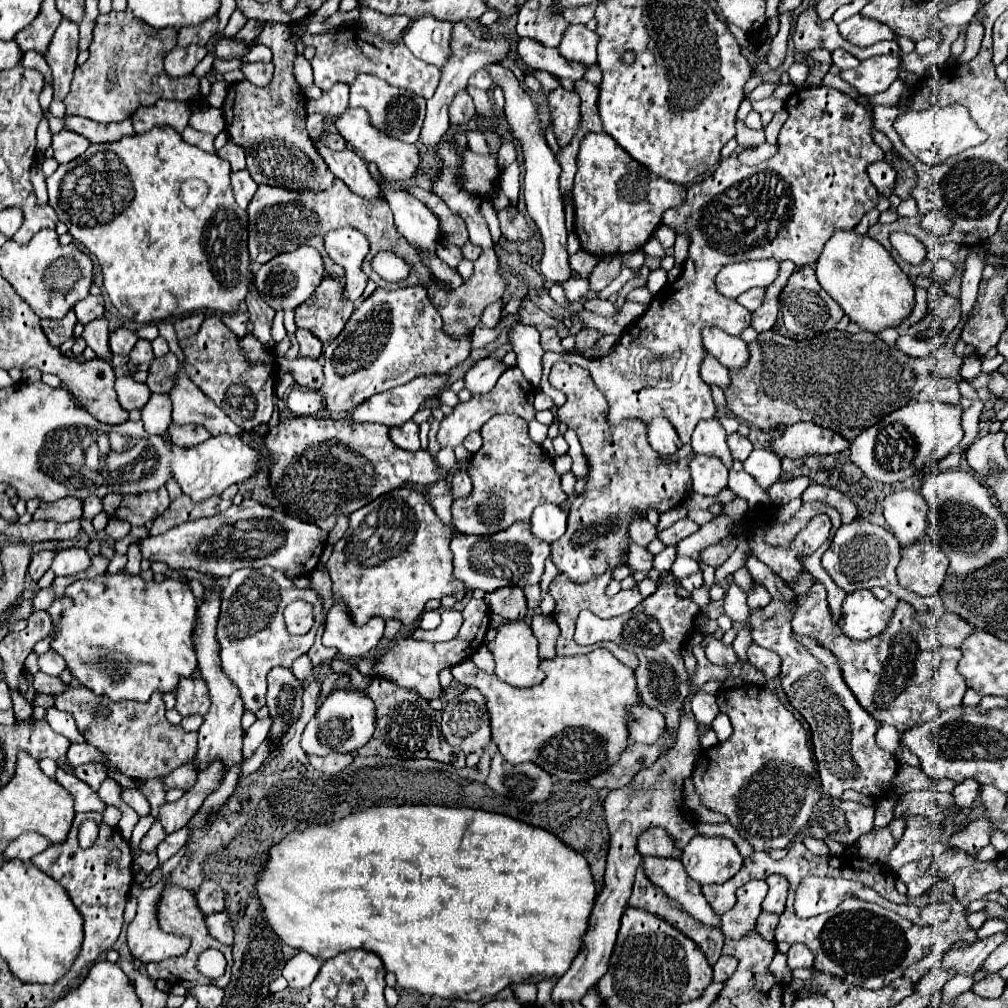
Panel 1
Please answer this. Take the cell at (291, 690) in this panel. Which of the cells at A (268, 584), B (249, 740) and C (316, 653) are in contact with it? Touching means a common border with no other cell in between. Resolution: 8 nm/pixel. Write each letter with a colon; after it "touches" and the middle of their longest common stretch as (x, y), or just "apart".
A: touches (267, 680)
B: touches (269, 727)
C: apart

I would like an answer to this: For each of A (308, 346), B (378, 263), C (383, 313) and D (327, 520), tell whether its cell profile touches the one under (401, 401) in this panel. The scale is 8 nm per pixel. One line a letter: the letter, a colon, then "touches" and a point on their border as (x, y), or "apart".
A: apart
B: apart
C: touches (394, 387)
D: touches (367, 422)

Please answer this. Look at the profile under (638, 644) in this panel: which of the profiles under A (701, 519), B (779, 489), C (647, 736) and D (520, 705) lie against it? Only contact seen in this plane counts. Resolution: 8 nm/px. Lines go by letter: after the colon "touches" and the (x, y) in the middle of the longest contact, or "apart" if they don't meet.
A: apart
B: apart
C: touches (659, 711)
D: touches (637, 686)

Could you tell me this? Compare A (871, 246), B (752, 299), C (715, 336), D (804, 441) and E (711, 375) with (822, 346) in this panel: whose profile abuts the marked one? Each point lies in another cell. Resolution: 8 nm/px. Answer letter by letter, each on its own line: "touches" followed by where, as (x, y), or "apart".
A: touches (868, 331)
B: apart
C: touches (747, 362)
D: touches (821, 426)
E: touches (729, 380)

